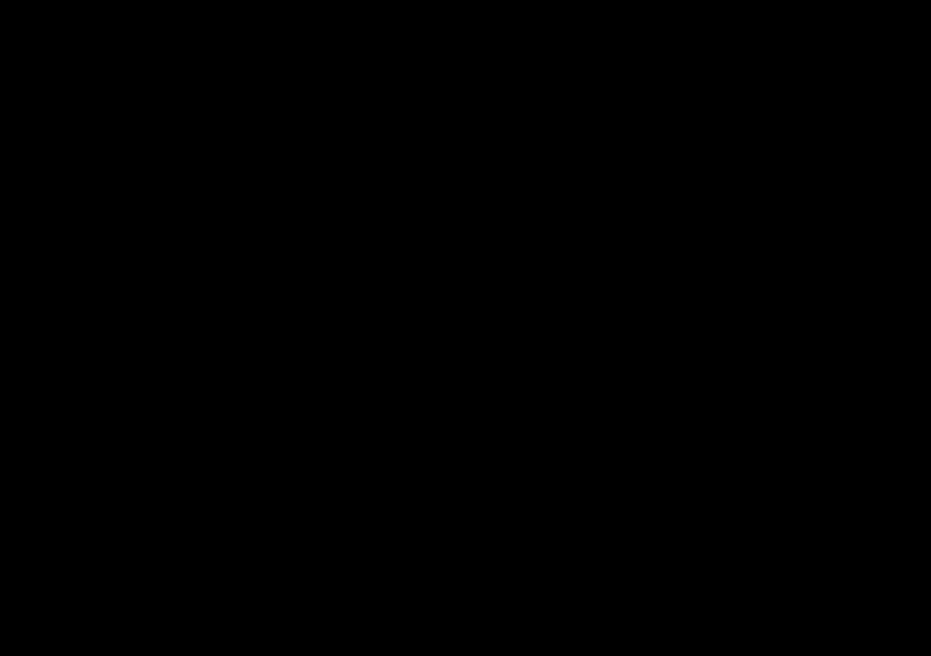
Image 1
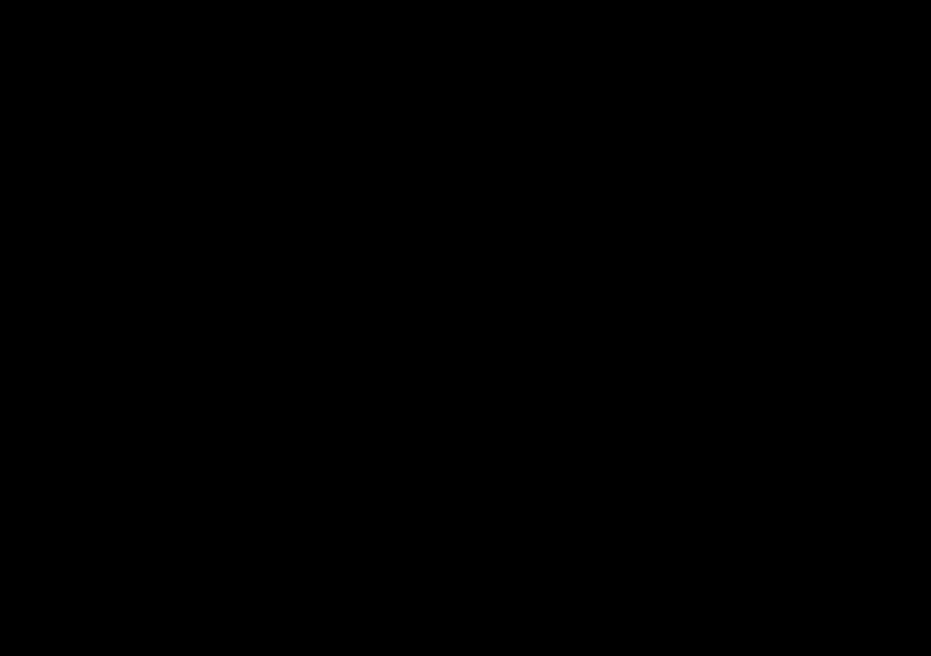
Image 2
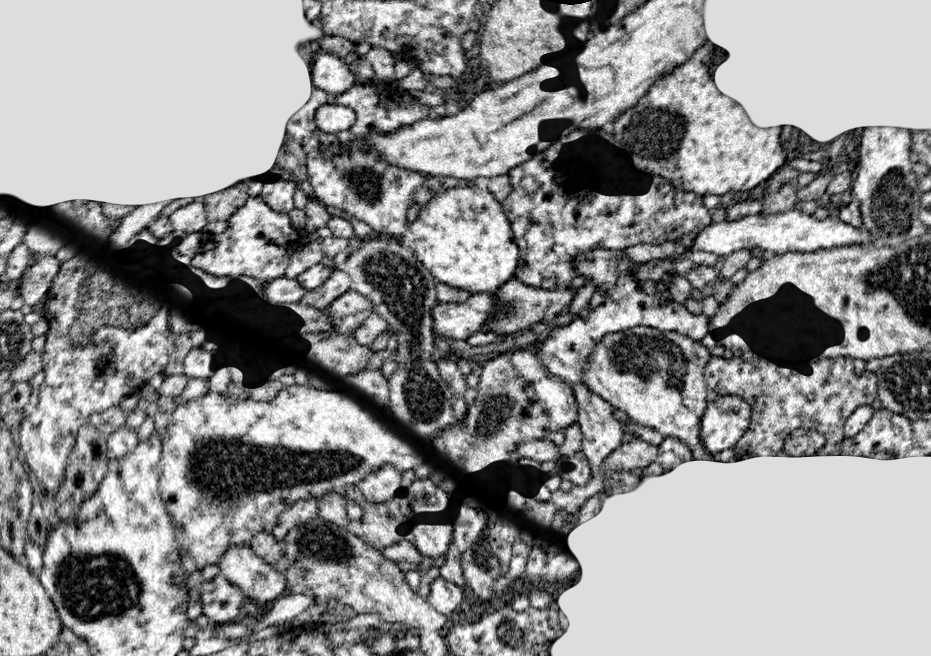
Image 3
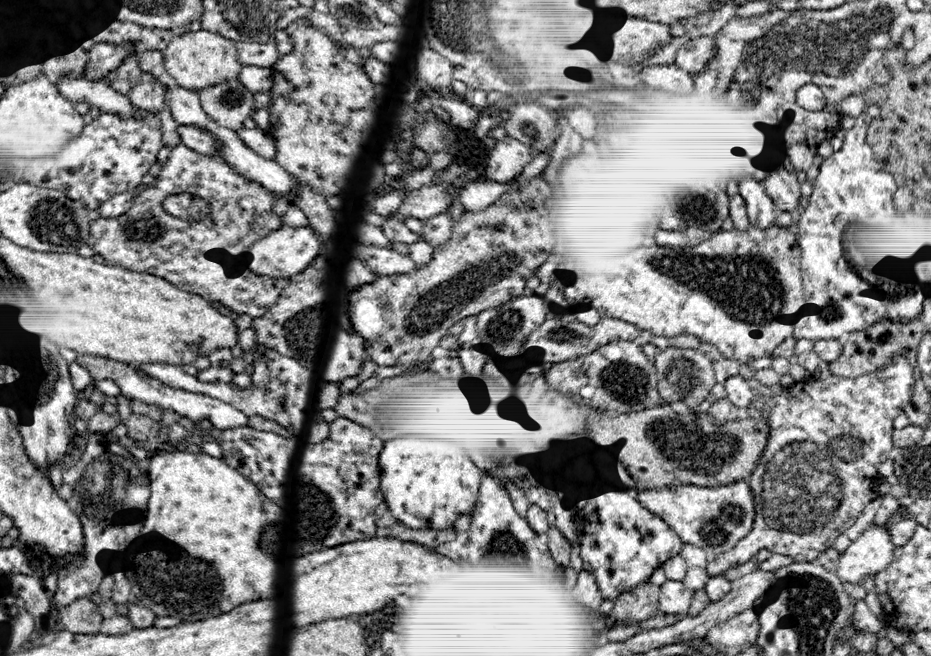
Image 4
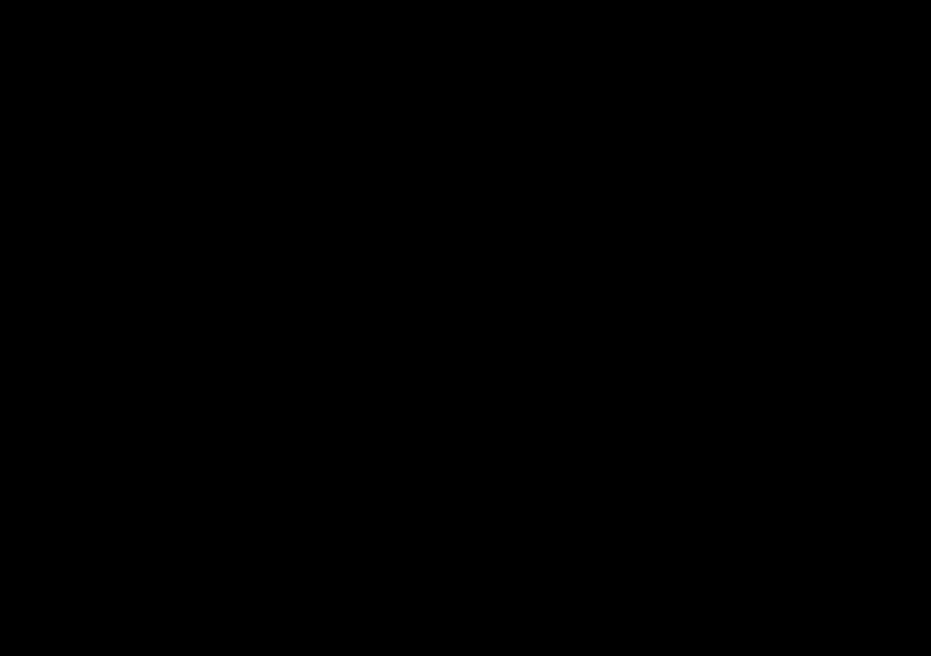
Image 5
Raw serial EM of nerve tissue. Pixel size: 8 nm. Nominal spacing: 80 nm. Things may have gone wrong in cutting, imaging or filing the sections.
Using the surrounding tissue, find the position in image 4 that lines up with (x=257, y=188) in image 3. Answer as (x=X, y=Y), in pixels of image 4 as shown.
(x=604, y=599)

